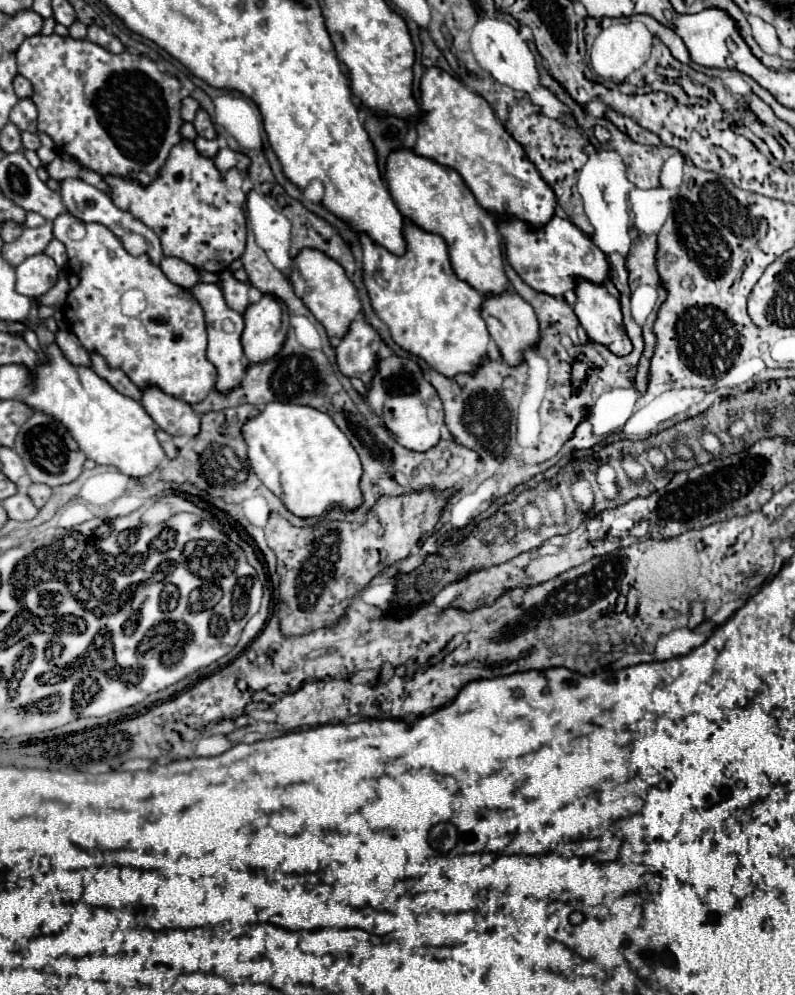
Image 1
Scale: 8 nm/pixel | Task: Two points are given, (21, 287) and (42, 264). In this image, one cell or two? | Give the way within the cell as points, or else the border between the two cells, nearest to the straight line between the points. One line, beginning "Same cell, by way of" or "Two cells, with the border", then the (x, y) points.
Same cell, by way of (40, 281)

